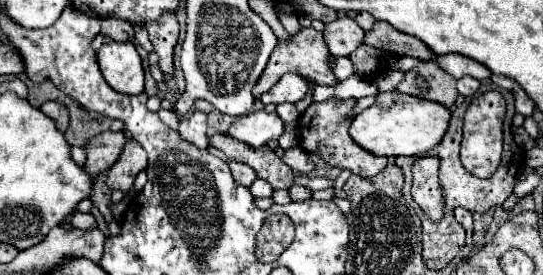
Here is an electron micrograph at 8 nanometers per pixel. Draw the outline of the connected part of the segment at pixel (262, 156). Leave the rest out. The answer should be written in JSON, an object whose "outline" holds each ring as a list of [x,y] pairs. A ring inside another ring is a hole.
{"outline":[[[212,135],[208,139],[210,147],[222,151],[226,157],[230,157],[230,161],[238,161],[238,163],[246,163],[250,165],[258,179],[268,181],[274,189],[290,189],[294,185],[294,173],[290,167],[286,167],[282,163],[282,159],[272,153],[272,149],[268,145],[262,147],[250,147],[242,141],[236,141],[232,137],[226,135]]]}

